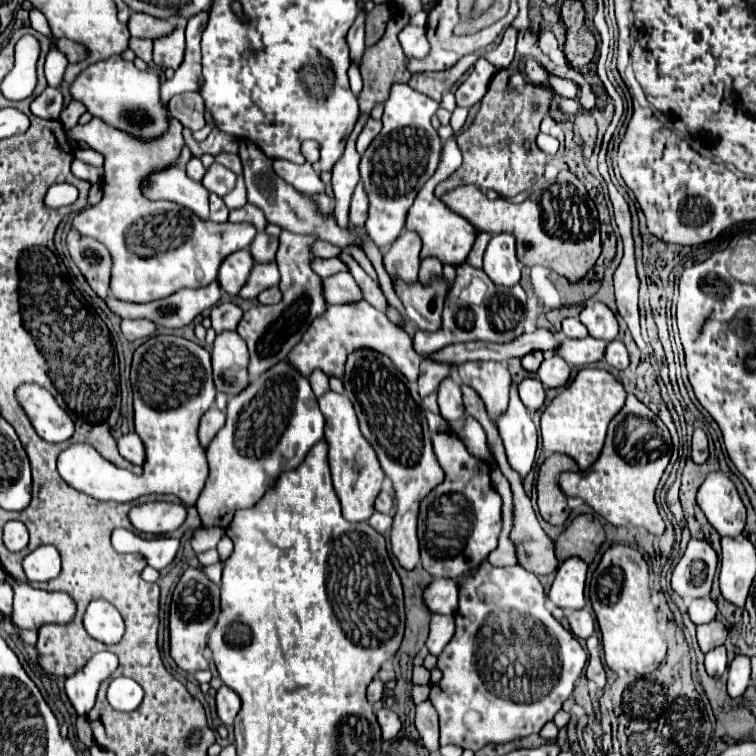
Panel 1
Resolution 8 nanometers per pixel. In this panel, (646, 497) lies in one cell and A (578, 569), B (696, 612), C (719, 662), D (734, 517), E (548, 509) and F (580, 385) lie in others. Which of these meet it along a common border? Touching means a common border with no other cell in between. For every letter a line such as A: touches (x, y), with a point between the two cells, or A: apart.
A: apart
B: apart
C: apart
D: apart
E: touches (559, 484)
F: touches (604, 438)

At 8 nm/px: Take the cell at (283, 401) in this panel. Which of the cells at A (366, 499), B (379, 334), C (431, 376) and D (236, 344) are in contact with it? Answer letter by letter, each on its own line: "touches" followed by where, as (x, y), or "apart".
A: touches (323, 417)
B: touches (295, 369)
C: apart
D: touches (241, 391)

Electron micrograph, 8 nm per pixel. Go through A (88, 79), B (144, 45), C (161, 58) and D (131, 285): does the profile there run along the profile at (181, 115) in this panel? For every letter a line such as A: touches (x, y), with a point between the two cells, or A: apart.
A: touches (168, 109)
B: apart
C: apart
D: touches (177, 120)

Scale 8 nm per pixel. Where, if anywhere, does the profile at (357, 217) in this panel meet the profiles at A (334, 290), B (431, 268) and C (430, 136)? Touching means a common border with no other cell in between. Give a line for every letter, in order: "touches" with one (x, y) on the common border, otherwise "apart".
A: apart
B: apart
C: touches (367, 201)

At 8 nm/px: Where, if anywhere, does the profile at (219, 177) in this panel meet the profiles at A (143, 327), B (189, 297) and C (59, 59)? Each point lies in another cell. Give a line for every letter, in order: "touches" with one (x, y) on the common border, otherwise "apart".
A: apart
B: apart
C: apart

